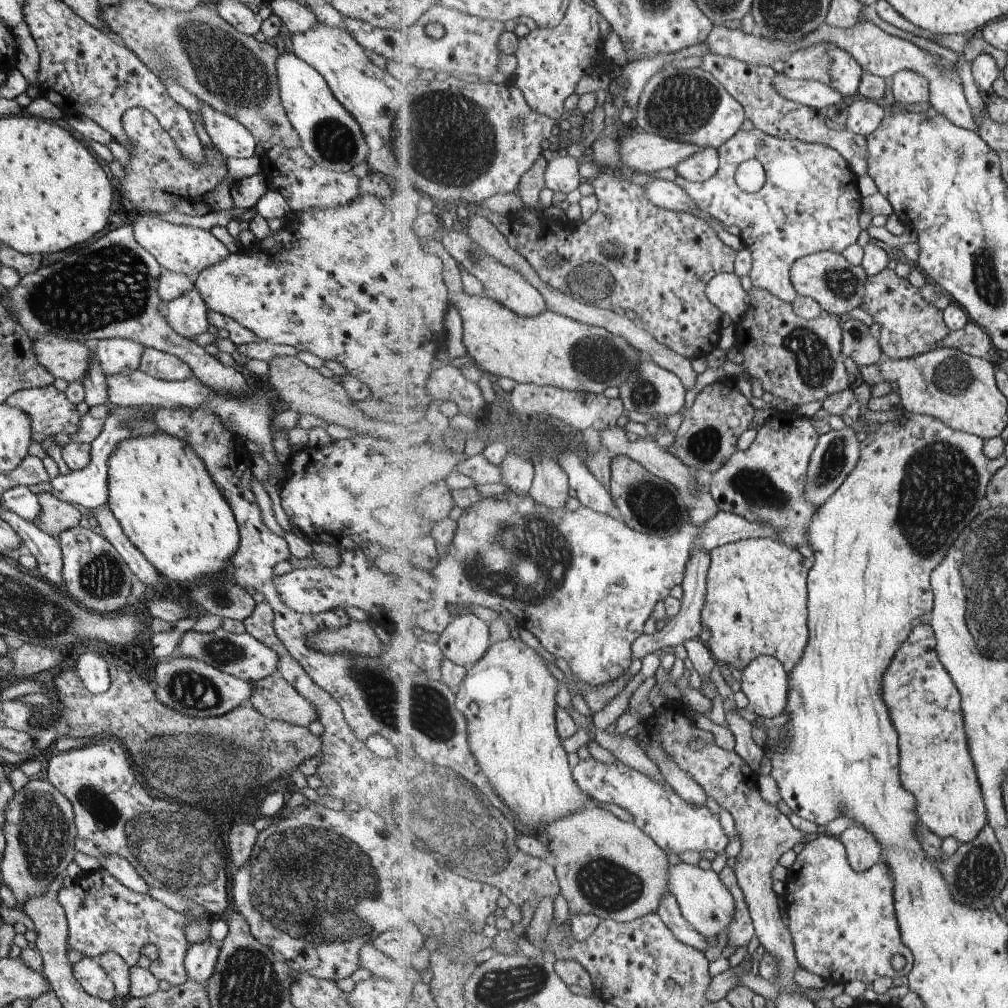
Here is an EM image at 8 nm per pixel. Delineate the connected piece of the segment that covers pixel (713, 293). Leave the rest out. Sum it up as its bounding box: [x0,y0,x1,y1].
[707,273,751,324]

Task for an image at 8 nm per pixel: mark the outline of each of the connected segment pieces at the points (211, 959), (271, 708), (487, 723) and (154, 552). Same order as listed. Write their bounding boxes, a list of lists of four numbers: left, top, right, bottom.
[[184,939,218,984],[248,673,318,727],[457,637,598,839],[106,431,239,589]]

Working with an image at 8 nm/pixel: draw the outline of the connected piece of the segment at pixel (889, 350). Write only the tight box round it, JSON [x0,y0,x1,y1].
[861,268,950,360]

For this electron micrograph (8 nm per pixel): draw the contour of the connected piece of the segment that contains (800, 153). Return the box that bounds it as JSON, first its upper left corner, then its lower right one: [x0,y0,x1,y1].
[677,127,866,303]

